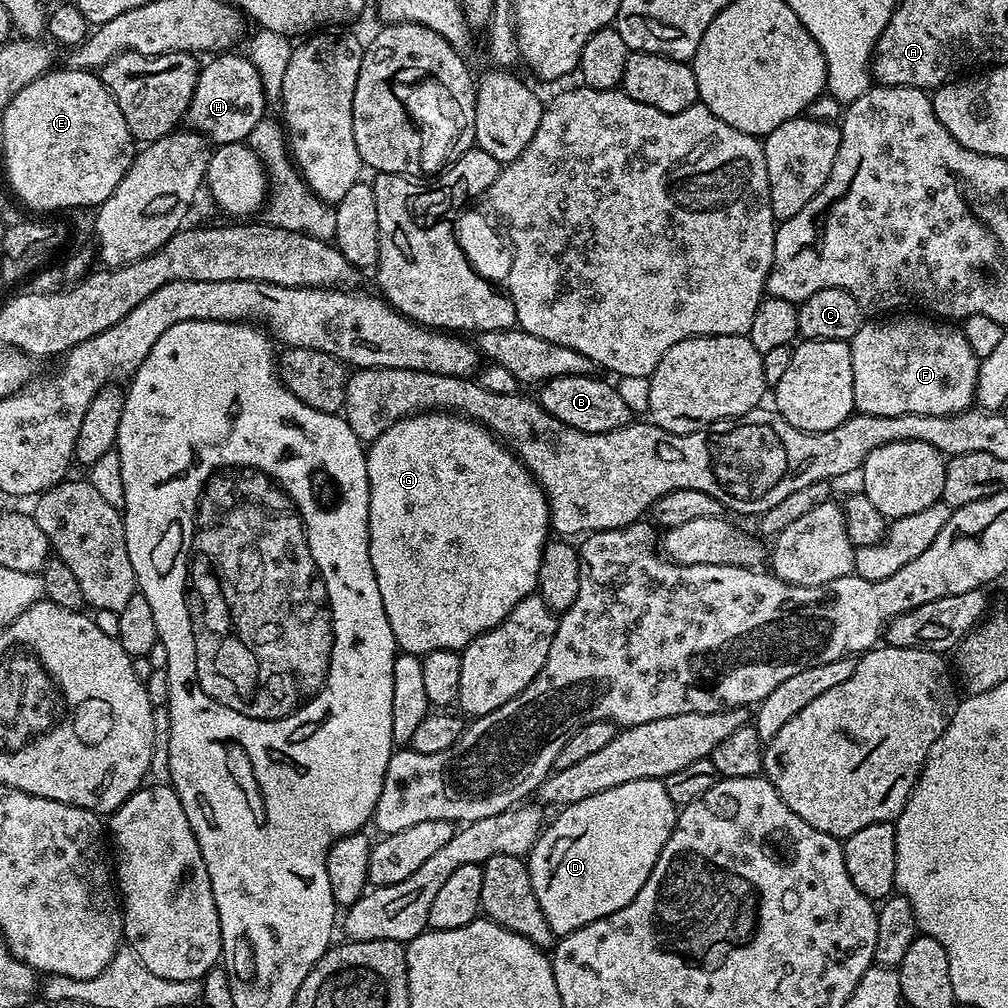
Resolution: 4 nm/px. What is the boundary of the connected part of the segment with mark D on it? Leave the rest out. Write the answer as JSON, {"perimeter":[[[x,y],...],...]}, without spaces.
{"perimeter":[[[635,780],[634,782],[622,782],[622,786],[614,786],[614,790],[602,790],[602,794],[590,794],[590,798],[582,798],[582,802],[563,805],[557,812],[560,813],[553,820],[551,817],[550,823],[536,839],[535,846],[526,857],[526,863],[530,882],[534,886],[534,894],[538,894],[538,906],[542,906],[542,914],[546,914],[546,922],[550,922],[552,933],[561,937],[574,930],[582,930],[582,926],[590,926],[590,922],[598,922],[602,918],[622,910],[638,894],[638,890],[642,890],[642,886],[646,886],[646,878],[650,878],[650,874],[658,862],[658,854],[662,850],[662,846],[666,846],[666,838],[670,838],[676,825],[678,805],[670,798],[670,794],[666,794],[663,780]]]}

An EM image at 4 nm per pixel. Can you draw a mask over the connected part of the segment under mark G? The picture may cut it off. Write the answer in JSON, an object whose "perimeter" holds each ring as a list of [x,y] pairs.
{"perimeter":[[[433,410],[417,412],[404,420],[394,422],[390,430],[386,430],[378,439],[367,445],[366,474],[370,490],[370,506],[368,507],[368,545],[370,546],[370,566],[374,566],[374,574],[378,578],[378,594],[382,594],[382,606],[386,610],[386,618],[390,618],[390,630],[394,630],[396,647],[401,653],[423,658],[427,652],[434,650],[463,650],[474,638],[483,632],[489,632],[498,626],[522,602],[522,598],[533,595],[537,591],[538,570],[542,562],[544,546],[550,539],[550,521],[548,518],[548,500],[540,483],[529,472],[528,468],[517,456],[505,448],[491,432],[482,424],[469,420],[459,414]]]}

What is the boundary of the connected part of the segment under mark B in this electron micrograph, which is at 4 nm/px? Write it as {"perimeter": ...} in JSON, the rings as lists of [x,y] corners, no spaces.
{"perimeter":[[[597,375],[590,376],[563,376],[553,380],[545,380],[539,385],[539,404],[558,422],[566,426],[574,426],[574,430],[582,430],[586,434],[602,434],[610,430],[625,428],[633,423],[634,414],[626,402],[622,402],[622,394],[615,383],[607,384],[598,380]]]}

